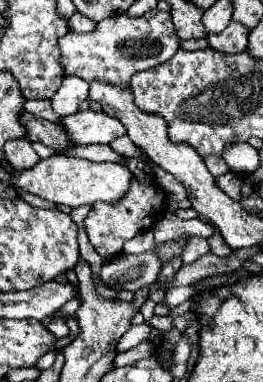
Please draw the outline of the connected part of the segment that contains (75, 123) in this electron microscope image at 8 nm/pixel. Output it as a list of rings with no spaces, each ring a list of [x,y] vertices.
[[[78,111],[68,117],[62,117],[58,123],[68,139],[80,147],[90,143],[110,143],[120,135],[126,135],[126,129],[122,123],[106,113],[94,113],[94,111]]]

